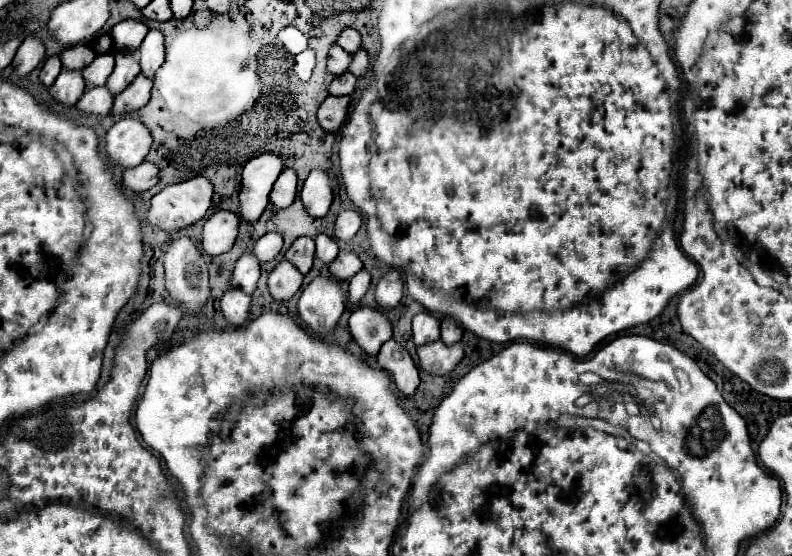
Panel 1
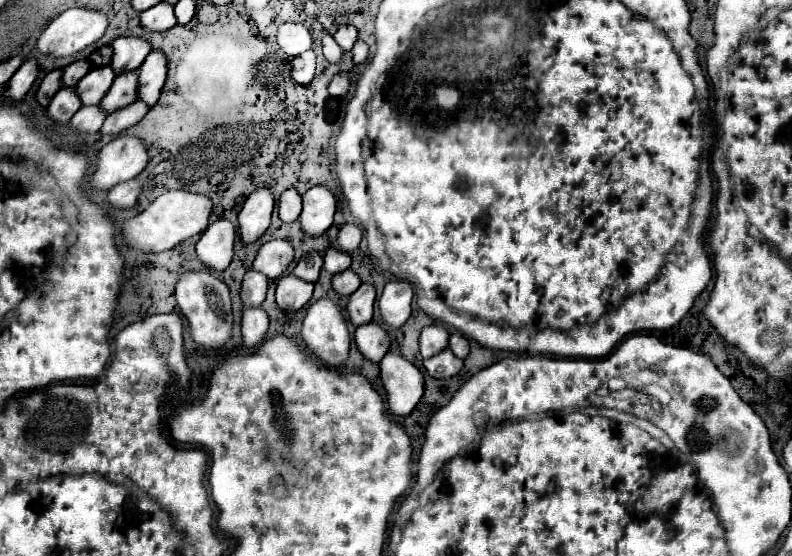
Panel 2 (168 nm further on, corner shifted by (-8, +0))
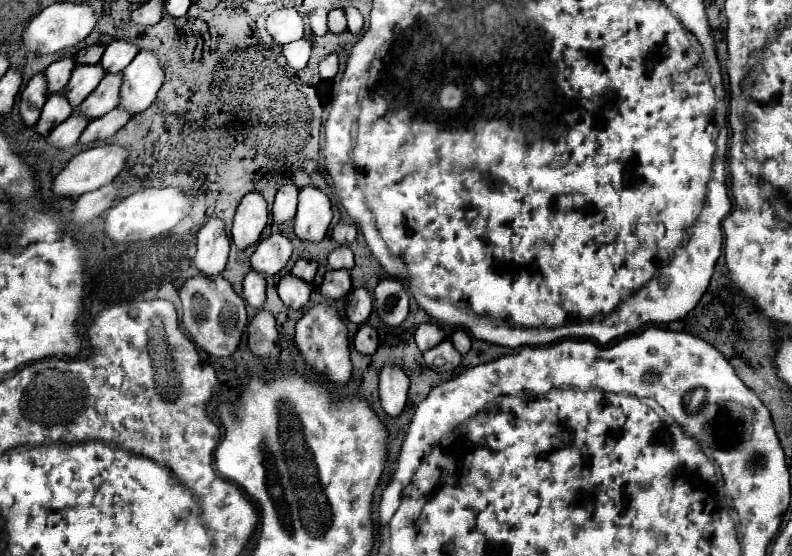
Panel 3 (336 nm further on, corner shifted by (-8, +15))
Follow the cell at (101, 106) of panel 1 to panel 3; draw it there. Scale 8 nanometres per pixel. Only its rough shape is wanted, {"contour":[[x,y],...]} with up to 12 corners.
{"contour":[[74,110],[48,134],[56,148],[70,148],[90,122]]}

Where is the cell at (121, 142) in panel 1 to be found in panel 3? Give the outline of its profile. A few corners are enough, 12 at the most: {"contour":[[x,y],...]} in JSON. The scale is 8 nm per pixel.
{"contour":[[102,144],[56,176],[56,196],[82,196],[122,172],[128,150]]}

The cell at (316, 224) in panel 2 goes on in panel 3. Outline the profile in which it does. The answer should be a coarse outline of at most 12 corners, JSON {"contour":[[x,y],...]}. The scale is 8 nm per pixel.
{"contour":[[300,190],[294,232],[320,242],[332,222],[330,198]]}

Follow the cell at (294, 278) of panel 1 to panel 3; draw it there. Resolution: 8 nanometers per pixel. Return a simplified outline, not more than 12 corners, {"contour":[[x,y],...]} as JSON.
{"contour":[[286,274],[278,282],[278,296],[288,308],[308,302],[312,284]]}

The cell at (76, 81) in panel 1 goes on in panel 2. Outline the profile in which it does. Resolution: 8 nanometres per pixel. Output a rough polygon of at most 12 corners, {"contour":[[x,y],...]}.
{"contour":[[62,87],[48,105],[48,119],[68,123],[82,107],[70,87]]}

